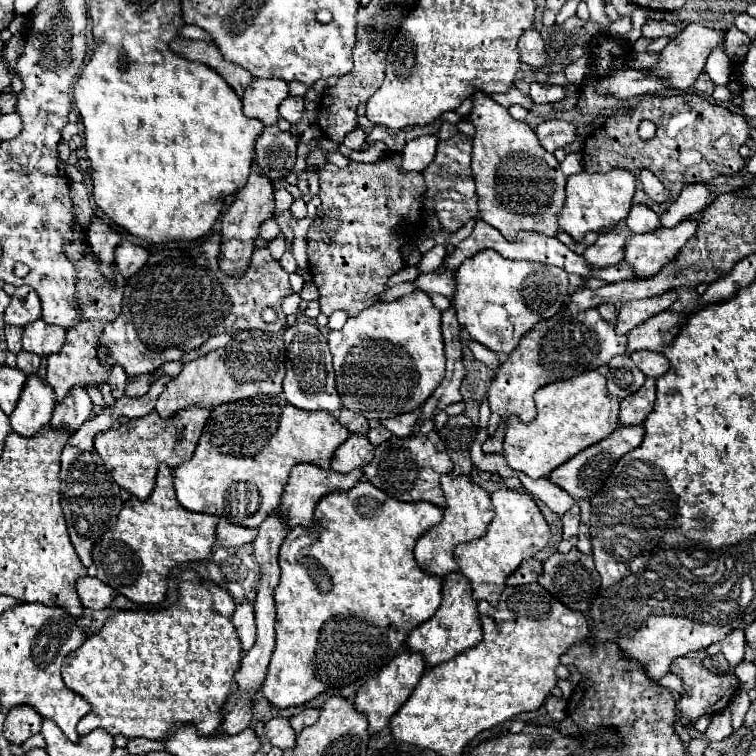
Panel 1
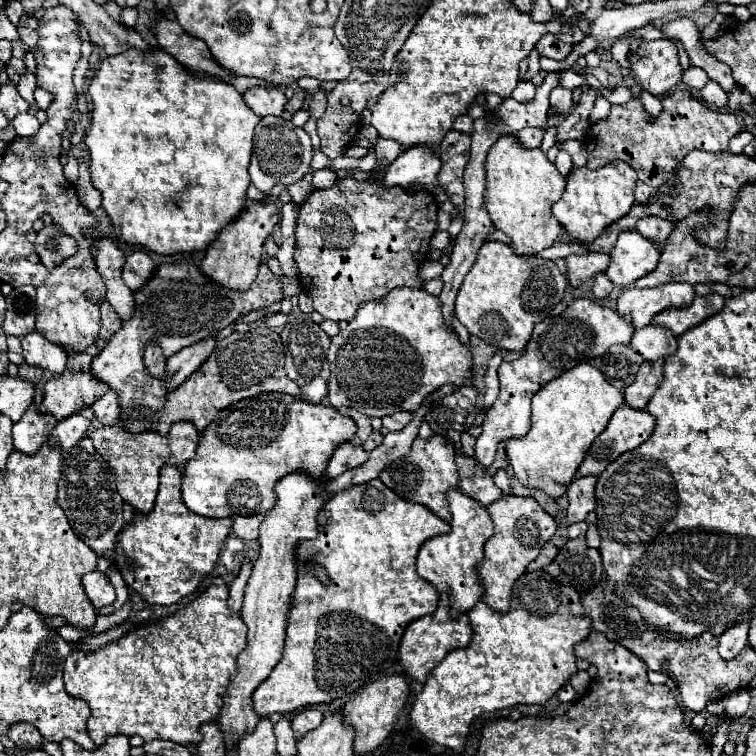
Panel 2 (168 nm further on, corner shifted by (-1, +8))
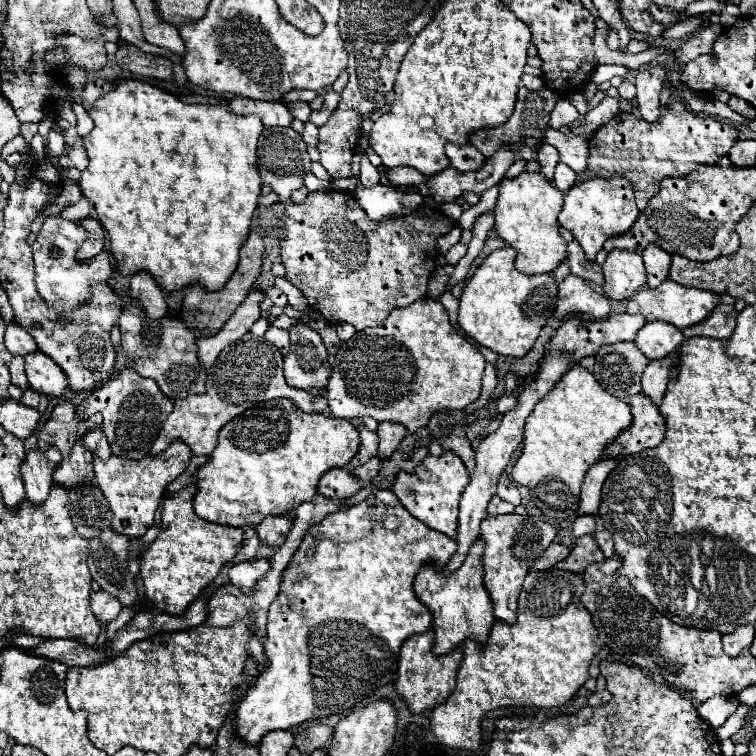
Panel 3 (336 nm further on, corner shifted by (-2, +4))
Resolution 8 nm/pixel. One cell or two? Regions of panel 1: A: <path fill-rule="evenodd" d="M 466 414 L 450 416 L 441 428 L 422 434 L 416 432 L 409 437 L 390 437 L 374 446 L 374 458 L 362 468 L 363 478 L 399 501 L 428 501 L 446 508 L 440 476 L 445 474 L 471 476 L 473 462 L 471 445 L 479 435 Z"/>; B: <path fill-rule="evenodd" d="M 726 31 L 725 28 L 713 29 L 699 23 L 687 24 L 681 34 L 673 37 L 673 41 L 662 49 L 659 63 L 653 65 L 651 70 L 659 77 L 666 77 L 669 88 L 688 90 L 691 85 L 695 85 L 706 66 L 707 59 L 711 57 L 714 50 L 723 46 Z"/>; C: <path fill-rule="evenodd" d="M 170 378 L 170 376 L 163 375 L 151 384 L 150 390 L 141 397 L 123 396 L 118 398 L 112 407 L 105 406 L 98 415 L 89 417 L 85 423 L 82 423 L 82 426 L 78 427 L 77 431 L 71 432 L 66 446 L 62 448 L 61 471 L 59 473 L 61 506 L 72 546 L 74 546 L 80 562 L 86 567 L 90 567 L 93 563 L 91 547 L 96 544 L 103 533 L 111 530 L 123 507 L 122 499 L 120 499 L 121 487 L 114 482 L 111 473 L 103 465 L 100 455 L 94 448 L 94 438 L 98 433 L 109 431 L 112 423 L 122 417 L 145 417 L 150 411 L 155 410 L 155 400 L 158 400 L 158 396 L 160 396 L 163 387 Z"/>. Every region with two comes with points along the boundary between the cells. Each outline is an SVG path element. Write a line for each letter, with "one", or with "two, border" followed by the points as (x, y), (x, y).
A: two, border (436, 429), (437, 435), (452, 462), (451, 473)
B: one
C: one

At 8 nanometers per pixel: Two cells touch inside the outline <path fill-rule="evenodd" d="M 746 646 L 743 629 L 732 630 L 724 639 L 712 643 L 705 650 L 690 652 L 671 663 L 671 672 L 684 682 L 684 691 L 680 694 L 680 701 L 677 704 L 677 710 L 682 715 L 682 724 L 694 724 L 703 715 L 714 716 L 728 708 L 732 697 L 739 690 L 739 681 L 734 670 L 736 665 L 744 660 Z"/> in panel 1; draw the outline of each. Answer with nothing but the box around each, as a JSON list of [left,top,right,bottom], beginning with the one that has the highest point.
[[704,629,746,674],[671,650,739,724]]

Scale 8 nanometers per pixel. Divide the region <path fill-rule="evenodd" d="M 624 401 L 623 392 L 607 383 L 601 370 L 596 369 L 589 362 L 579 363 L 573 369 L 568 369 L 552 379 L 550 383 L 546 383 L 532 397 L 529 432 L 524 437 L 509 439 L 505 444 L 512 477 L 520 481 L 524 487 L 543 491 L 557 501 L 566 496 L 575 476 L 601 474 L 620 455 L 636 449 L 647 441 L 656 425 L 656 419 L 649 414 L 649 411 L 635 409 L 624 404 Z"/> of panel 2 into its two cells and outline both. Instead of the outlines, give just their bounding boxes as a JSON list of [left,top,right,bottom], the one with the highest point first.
[[505,362,624,499],[578,404,656,476]]

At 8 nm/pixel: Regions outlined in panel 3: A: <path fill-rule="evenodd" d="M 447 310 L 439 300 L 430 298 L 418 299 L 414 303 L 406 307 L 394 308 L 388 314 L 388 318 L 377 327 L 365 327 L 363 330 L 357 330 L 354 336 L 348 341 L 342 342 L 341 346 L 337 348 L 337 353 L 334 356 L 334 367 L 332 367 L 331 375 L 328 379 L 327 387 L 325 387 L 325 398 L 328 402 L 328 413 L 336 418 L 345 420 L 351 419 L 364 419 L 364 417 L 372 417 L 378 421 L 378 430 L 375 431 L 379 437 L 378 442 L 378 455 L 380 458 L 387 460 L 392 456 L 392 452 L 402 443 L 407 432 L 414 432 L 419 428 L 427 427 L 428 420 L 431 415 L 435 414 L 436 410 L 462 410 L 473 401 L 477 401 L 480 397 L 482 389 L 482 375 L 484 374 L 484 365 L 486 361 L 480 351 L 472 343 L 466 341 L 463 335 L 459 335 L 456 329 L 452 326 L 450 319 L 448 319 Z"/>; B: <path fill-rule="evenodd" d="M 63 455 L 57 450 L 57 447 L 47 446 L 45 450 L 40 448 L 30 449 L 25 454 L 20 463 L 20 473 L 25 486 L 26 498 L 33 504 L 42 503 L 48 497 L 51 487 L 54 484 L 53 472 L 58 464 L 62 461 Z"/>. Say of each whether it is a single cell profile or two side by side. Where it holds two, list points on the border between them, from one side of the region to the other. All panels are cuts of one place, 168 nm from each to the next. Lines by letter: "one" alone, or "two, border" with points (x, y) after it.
A: two, border (379, 424), (382, 421), (399, 422), (408, 431)
B: one

